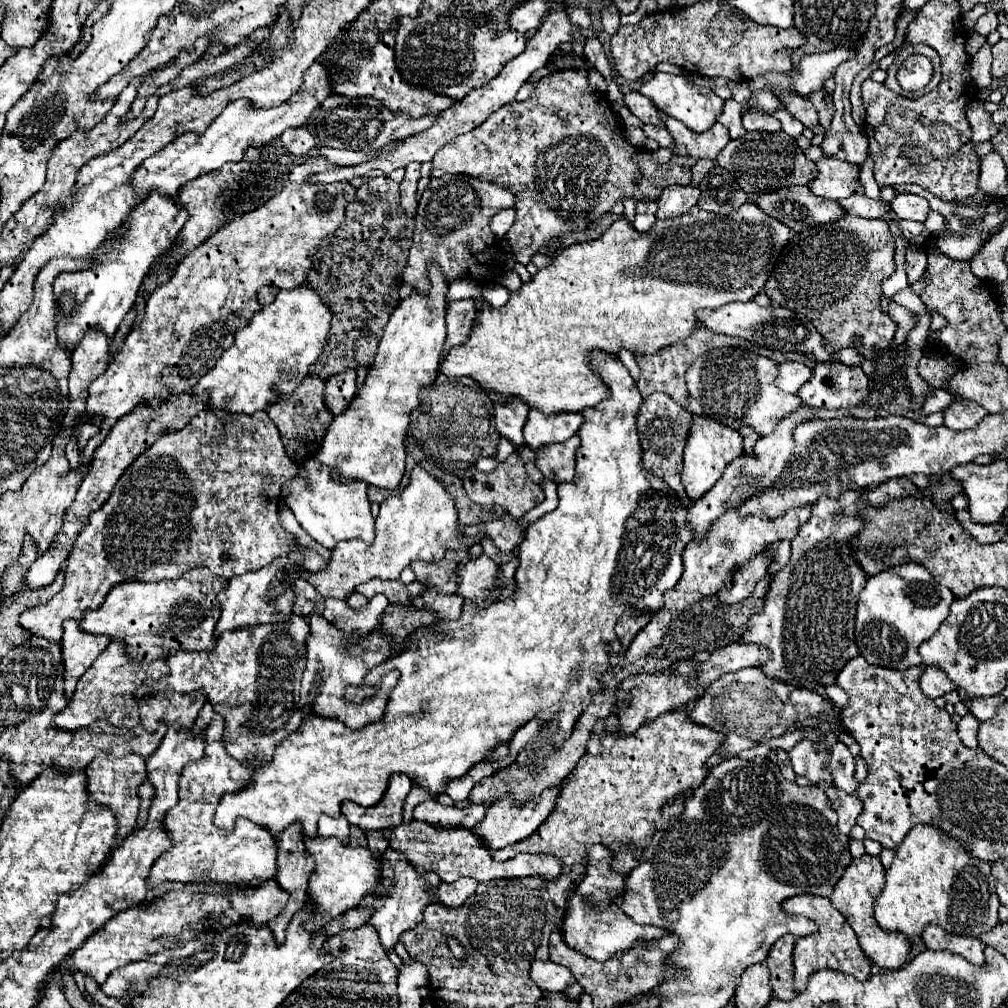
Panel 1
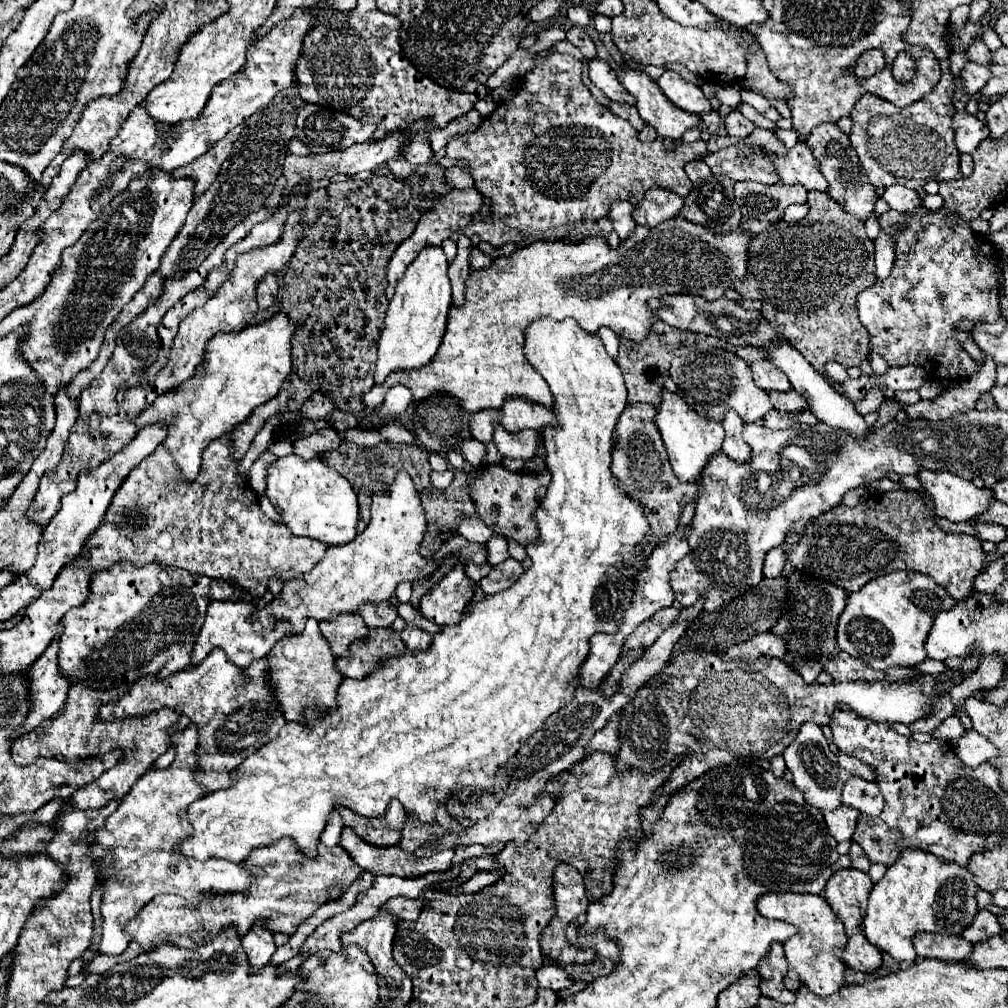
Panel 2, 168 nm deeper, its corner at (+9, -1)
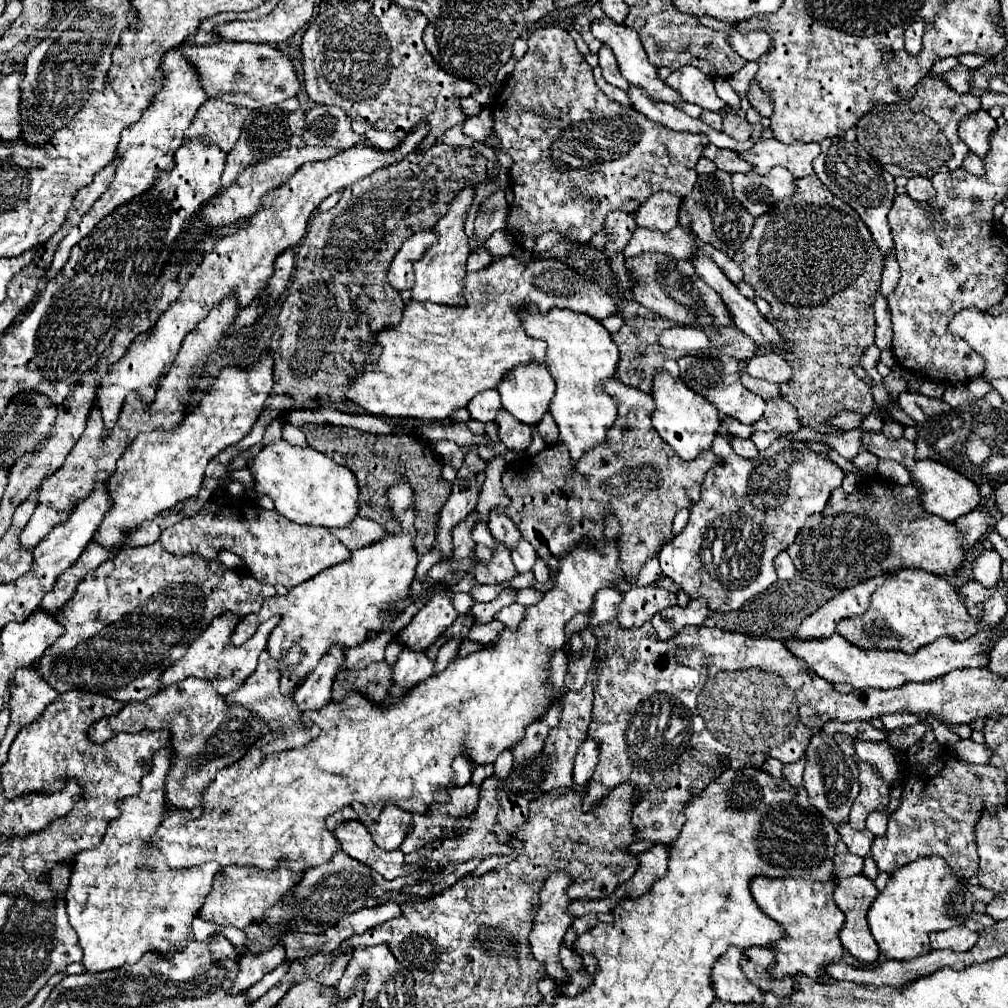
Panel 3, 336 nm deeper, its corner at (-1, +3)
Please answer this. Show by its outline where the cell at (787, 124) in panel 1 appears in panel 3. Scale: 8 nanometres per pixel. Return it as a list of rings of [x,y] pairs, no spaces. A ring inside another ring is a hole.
[[[756,82],[750,84],[750,90],[748,90],[748,92],[750,92],[750,94],[746,94],[746,96],[748,96],[750,104],[752,104],[764,118],[770,118],[770,116],[774,114],[772,96],[770,96],[768,92],[764,92],[764,90],[760,88],[760,84],[756,84]]]

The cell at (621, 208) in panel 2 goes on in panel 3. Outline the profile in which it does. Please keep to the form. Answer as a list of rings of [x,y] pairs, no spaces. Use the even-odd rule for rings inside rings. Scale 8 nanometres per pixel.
[[[612,212],[606,218],[604,228],[608,232],[608,242],[606,242],[604,254],[608,258],[612,258],[616,252],[622,252],[626,248],[626,244],[630,242],[630,238],[636,230],[636,220],[630,212]]]

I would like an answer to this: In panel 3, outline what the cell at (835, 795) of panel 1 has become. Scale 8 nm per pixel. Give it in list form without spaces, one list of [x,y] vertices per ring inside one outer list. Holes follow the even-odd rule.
[[[848,822],[840,824],[838,832],[840,832],[842,842],[848,846],[848,850],[852,854],[862,856],[862,858],[870,854],[870,846],[872,846],[872,840],[874,840],[872,832],[868,832],[868,830],[854,830]]]

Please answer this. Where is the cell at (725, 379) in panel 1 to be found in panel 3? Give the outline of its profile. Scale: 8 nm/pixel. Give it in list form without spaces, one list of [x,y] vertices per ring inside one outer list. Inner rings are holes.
[[[684,356],[678,360],[680,364],[680,378],[682,382],[694,390],[696,394],[704,396],[706,400],[710,400],[718,412],[722,416],[730,416],[730,418],[736,418],[740,422],[746,422],[746,424],[752,424],[752,422],[758,422],[764,414],[764,406],[766,402],[748,392],[746,386],[740,382],[740,374],[744,372],[744,362],[732,358],[732,356],[722,356],[722,358],[710,358],[710,356]]]

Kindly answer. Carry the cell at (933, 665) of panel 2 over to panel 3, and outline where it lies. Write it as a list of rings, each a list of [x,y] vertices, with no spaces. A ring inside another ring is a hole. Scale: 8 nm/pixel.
[[[984,628],[978,636],[972,636],[968,640],[952,640],[952,638],[940,638],[914,654],[898,652],[898,650],[888,650],[888,652],[872,652],[872,650],[862,650],[848,640],[844,640],[840,634],[830,636],[828,640],[786,640],[788,650],[802,658],[808,668],[828,680],[830,684],[836,682],[848,682],[854,688],[858,686],[870,686],[870,688],[900,688],[902,684],[908,682],[930,682],[936,680],[952,670],[962,670],[962,668],[976,668],[976,666],[986,666],[990,654],[986,652],[986,640],[988,640],[990,628]]]

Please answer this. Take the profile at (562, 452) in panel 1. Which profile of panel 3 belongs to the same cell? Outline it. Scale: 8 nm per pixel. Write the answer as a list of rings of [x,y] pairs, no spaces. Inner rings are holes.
[[[500,410],[500,416],[496,416],[496,426],[498,426],[500,442],[508,450],[524,452],[530,446],[530,442],[532,442],[532,426],[516,420],[510,412]]]

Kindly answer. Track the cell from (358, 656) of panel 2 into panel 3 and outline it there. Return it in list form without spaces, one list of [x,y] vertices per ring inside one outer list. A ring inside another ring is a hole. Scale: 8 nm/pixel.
[[[386,662],[368,664],[362,670],[348,670],[342,668],[336,674],[334,686],[332,686],[332,700],[342,700],[346,692],[354,690],[360,694],[366,694],[370,700],[380,702],[388,696],[388,692],[394,686],[394,668]]]

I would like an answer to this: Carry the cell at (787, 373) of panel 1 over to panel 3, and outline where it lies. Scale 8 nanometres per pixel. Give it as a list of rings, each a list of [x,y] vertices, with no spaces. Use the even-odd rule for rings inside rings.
[[[774,352],[756,354],[752,360],[746,362],[746,372],[754,378],[762,378],[762,380],[776,382],[776,384],[784,384],[792,380],[790,364]]]

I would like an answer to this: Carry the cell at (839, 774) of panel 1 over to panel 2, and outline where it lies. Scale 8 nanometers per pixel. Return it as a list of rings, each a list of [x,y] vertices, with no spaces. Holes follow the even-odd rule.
[[[850,778],[842,792],[842,802],[864,816],[880,816],[884,808],[884,798],[876,784],[862,778]]]

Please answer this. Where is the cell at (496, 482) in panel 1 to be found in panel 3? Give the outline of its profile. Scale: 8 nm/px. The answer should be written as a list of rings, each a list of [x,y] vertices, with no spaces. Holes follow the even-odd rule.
[[[606,380],[604,388],[618,402],[618,418],[608,430],[608,444],[604,444],[604,448],[592,448],[592,452],[588,452],[588,456],[584,456],[576,468],[572,468],[568,450],[560,442],[546,446],[536,456],[520,460],[518,466],[516,462],[510,462],[502,474],[504,494],[510,498],[510,504],[504,506],[502,512],[516,524],[516,528],[522,532],[522,538],[534,546],[546,564],[552,564],[552,558],[556,564],[556,556],[560,556],[560,552],[568,552],[568,548],[572,548],[580,536],[592,536],[592,540],[600,540],[600,516],[604,514],[604,508],[612,508],[612,512],[620,516],[622,524],[620,568],[624,568],[626,582],[636,584],[644,564],[652,556],[658,556],[664,544],[670,542],[672,520],[676,512],[682,508],[692,508],[700,500],[702,482],[706,478],[706,472],[716,464],[716,456],[712,456],[708,450],[696,456],[696,460],[684,464],[684,460],[680,460],[676,452],[672,452],[672,448],[668,448],[668,444],[664,444],[664,440],[660,440],[660,434],[652,428],[650,416],[654,412],[654,400],[650,394],[628,388],[620,380]]]

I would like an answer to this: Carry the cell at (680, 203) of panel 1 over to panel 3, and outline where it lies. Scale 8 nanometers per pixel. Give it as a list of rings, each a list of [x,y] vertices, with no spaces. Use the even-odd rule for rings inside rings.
[[[656,192],[634,212],[634,218],[642,228],[670,232],[678,224],[678,208],[680,198],[676,194]]]

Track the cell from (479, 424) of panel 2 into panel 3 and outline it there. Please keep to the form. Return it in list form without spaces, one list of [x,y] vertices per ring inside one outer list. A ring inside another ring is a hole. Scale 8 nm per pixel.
[[[488,390],[488,392],[480,392],[480,396],[472,398],[472,404],[468,404],[468,412],[474,420],[482,422],[482,424],[490,424],[494,422],[496,414],[502,410],[502,402],[500,402],[500,394],[498,390]]]

